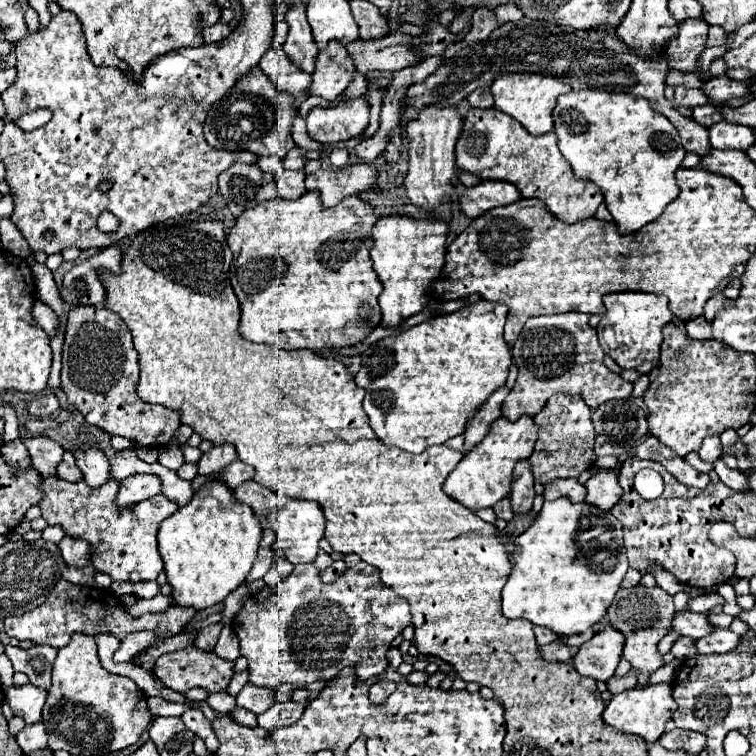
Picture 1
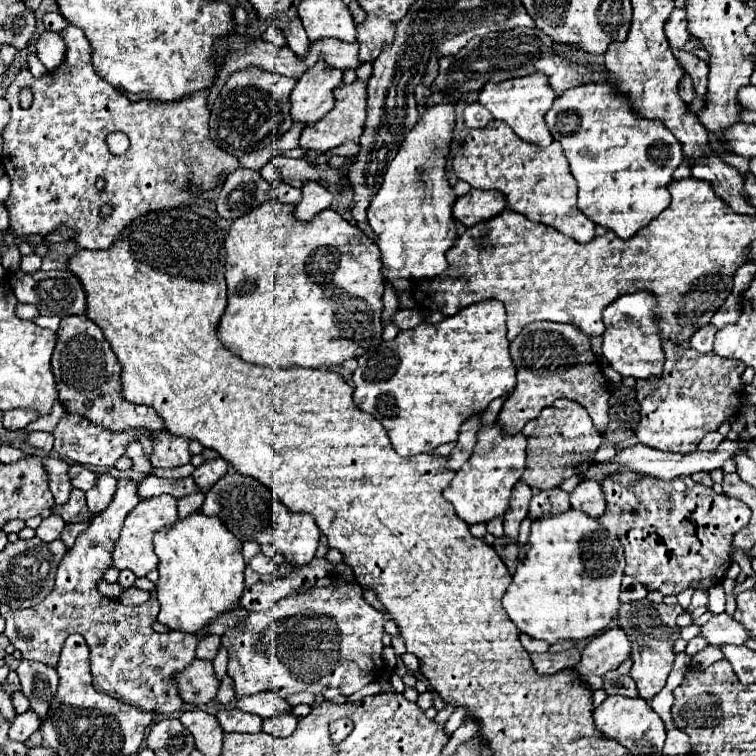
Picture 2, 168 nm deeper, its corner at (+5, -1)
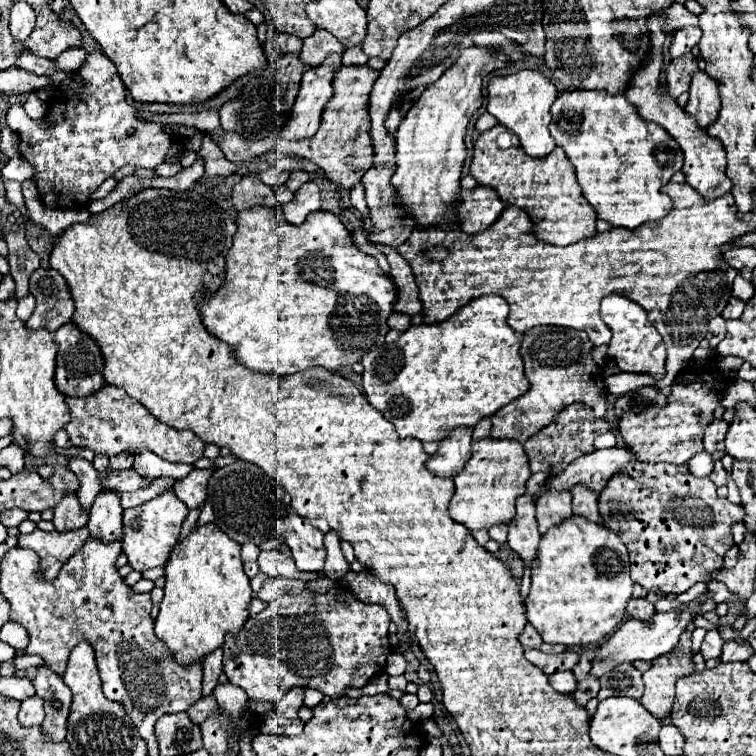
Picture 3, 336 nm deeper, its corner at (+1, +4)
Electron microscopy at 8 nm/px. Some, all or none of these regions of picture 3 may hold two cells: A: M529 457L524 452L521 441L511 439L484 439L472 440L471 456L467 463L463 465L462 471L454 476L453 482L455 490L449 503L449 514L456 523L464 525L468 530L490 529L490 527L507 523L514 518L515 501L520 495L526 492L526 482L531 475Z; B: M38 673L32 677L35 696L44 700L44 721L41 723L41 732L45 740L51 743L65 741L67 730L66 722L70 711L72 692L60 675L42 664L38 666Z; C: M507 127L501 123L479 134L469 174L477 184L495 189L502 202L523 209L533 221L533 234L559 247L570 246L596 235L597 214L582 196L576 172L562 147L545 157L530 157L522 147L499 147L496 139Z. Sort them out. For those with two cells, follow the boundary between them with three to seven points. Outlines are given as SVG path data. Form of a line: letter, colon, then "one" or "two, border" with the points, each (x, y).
A: one
B: one
C: one

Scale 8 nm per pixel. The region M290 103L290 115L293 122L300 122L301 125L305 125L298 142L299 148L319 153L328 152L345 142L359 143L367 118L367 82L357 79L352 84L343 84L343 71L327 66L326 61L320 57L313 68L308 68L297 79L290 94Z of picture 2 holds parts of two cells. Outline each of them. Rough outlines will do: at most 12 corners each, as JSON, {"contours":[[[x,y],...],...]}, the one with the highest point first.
{"contours":[[[321,57],[297,79],[290,115],[315,124],[335,104],[343,71]],[[367,82],[339,84],[332,110],[305,125],[298,146],[322,153],[359,143]]]}

